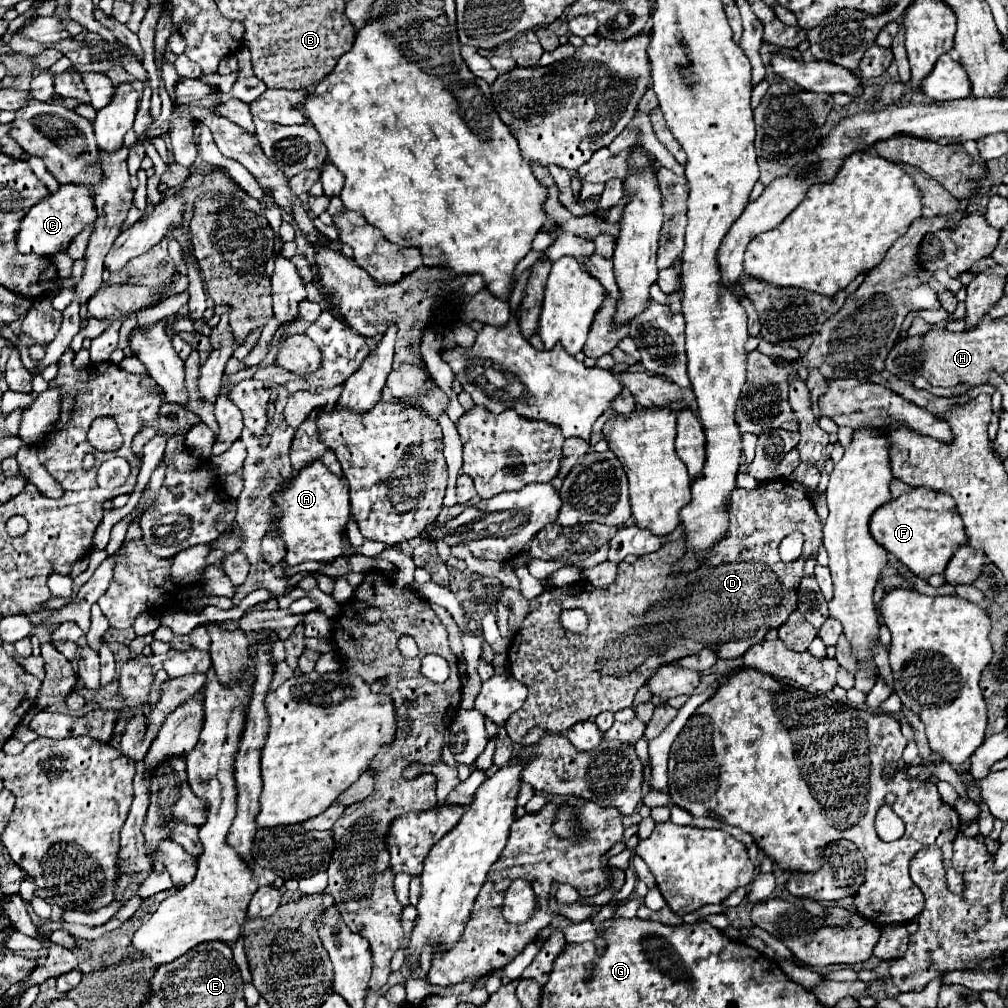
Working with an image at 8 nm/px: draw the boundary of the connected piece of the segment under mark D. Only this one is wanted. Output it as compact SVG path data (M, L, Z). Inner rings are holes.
M779 477L779 479L773 479L773 481L763 481L759 483L755 489L735 489L731 499L729 499L729 529L725 533L725 537L715 545L715 549L709 553L709 557L701 563L699 571L693 573L693 575L679 575L679 577L673 577L671 575L671 565L675 559L681 557L685 545L683 545L683 529L679 529L679 533L667 537L667 543L655 551L655 553L647 553L647 555L641 555L635 563L625 563L621 561L619 563L619 573L617 573L617 581L615 585L611 585L609 589L601 591L601 589L593 589L589 583L577 583L573 587L563 587L563 589L545 589L541 595L537 595L535 599L529 601L529 613L527 617L523 619L523 625L521 629L515 633L515 641L511 645L517 647L515 651L515 657L511 661L511 675L521 681L527 689L529 689L529 695L523 703L523 717L519 713L513 713L507 721L505 721L505 729L507 729L507 735L511 737L513 743L521 743L525 733L533 727L541 727L549 733L565 733L571 725L575 725L577 721L587 721L587 719L593 719L597 717L601 711L621 711L625 707L631 707L631 701L635 697L635 693L639 691L639 687L645 683L645 677L649 677L649 669L657 669L657 665L665 665L669 661L679 661L681 657L687 657L687 655L693 655L697 651L701 651L703 647L709 647L717 653L717 657L721 659L733 659L733 657L739 657L743 655L751 645L755 645L757 641L761 641L765 637L765 631L771 629L771 627L779 627L781 623L787 621L787 617L795 611L797 607L797 585L803 577L803 567L809 559L815 559L817 557L817 551L819 551L819 545L823 543L823 523L819 519L819 515L815 513L813 509L813 503L811 503L811 497L805 493L805 491L799 491L795 489L789 481L785 481L785 477ZM791 531L803 531L805 535L805 543L803 543L803 555L795 561L795 563L783 563L779 559L779 553L777 553L777 547L779 547L779 541L789 535ZM569 607L581 607L587 615L589 615L589 629L581 635L575 635L575 633L569 633L561 627L559 623L559 613L563 609L569 609Z

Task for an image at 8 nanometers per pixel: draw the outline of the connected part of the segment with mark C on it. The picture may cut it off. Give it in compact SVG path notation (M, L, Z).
M61 185L57 193L35 203L19 223L19 231L15 237L15 249L19 253L35 253L35 255L55 255L57 251L65 251L75 235L81 233L85 225L91 225L97 217L93 197L89 197L89 189L81 189L81 185Z

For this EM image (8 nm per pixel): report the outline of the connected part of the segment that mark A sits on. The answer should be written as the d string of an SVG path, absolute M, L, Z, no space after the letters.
M313 461L303 467L297 477L289 477L273 495L271 495L277 513L269 523L269 531L275 533L277 539L285 543L287 565L299 565L303 561L323 561L329 563L335 557L343 555L345 549L341 545L343 531L349 521L349 489L343 477L337 477L325 469L321 461Z

